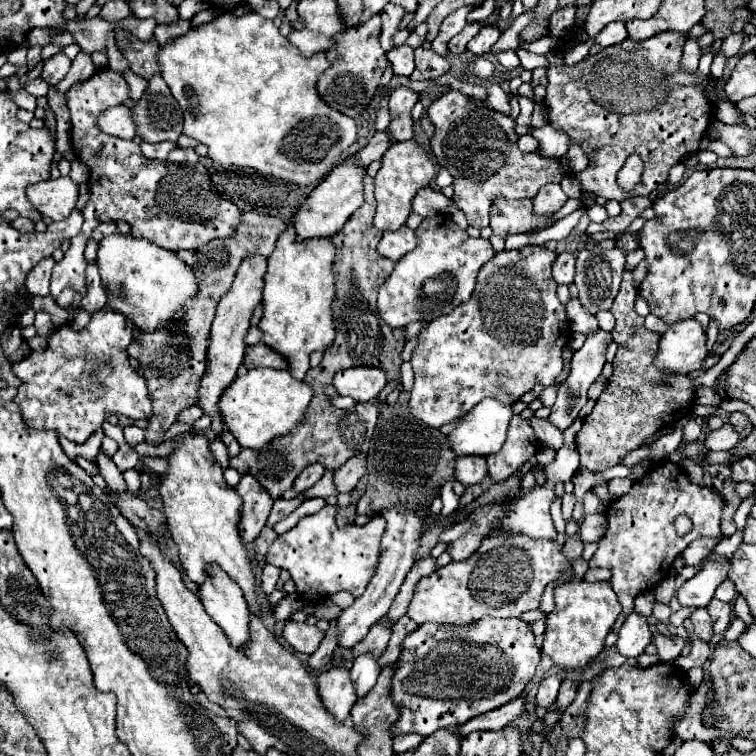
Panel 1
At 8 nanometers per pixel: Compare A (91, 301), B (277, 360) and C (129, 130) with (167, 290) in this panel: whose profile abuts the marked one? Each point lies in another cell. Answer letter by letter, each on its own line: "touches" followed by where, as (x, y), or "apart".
A: touches (100, 277)
B: apart
C: apart

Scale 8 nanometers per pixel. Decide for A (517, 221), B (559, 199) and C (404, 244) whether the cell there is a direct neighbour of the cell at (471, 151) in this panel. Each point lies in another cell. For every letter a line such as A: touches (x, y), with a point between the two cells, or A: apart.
A: touches (504, 198)
B: touches (543, 187)
C: apart

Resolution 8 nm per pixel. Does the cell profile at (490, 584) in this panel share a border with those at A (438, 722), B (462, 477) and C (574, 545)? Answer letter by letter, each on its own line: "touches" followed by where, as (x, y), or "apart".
A: touches (470, 622)
B: apart
C: touches (564, 554)

